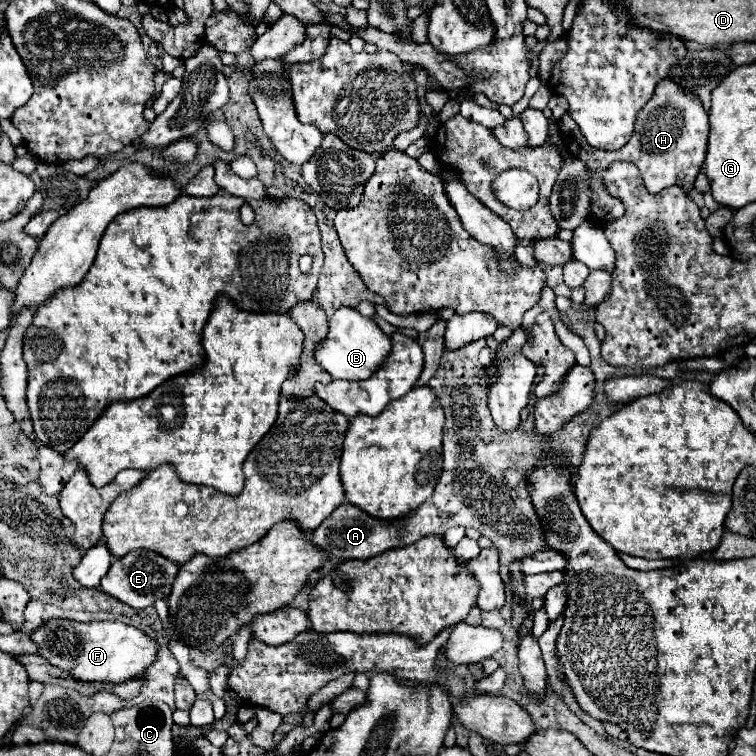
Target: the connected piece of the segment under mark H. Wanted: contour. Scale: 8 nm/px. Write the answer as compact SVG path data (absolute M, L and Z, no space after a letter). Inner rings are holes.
M670 77L662 79L652 95L652 99L646 103L646 107L638 113L636 129L632 139L626 143L624 149L618 151L598 151L590 147L580 131L580 127L570 119L570 115L564 115L560 119L560 135L564 139L564 145L568 151L580 159L586 161L588 169L592 171L592 207L589 220L598 224L614 221L624 213L624 205L620 199L614 199L604 183L602 183L602 171L614 163L614 161L628 161L634 163L640 169L640 175L644 179L644 185L650 193L658 193L670 185L680 185L684 191L690 191L694 187L694 179L700 171L700 165L706 157L706 143L708 143L708 113L704 111L700 99L696 93L686 91L682 85L674 83Z

